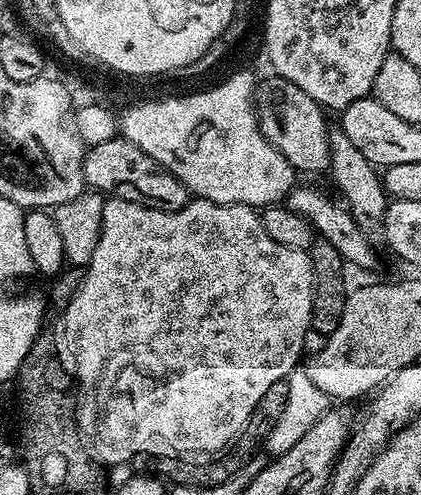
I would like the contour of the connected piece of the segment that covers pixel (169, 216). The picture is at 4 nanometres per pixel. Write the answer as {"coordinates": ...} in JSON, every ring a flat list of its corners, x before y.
{"coordinates":[[107,196,96,249,84,268,86,274,83,281,79,283,79,290,72,295,71,301,61,310,62,318,52,332,52,340,58,364,72,375,75,382,80,377,79,382,90,381,90,373,122,373,122,377,118,377,118,389,122,389,118,397,110,393,110,385,106,385,106,393,102,393,102,385,98,385,98,393,90,393,90,401,86,401,86,409,82,409,82,413,90,413,90,445,94,445,94,453,98,453,98,457,106,457,106,467,130,462,134,455,141,453,193,459,199,455,221,454,241,436,249,423,249,416,267,394,268,387,277,380,285,381,295,372,297,365,294,364,303,360,302,344,306,341,306,332,310,333,312,329,310,316,315,292,313,263,307,250,276,243,265,231,261,216,247,205,221,205,208,200,190,199,179,209,156,209,145,203]]}

